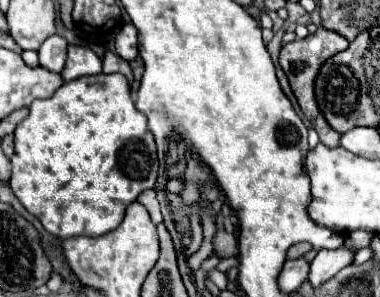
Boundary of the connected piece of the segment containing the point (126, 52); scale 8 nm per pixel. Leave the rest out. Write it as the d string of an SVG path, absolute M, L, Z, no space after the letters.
M124 22L118 36L116 36L116 52L124 60L134 60L138 56L138 40L136 28L132 22Z

